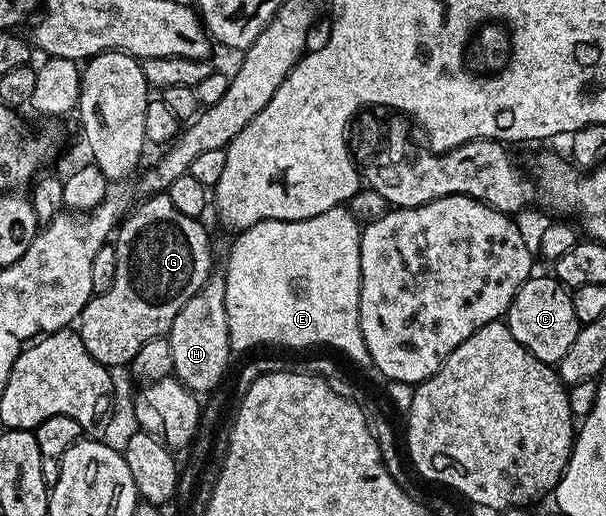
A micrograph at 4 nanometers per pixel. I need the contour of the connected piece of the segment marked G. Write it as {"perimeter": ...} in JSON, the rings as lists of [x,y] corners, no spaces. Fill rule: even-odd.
{"perimeter":[[[168,193],[145,197],[129,209],[114,234],[118,252],[114,284],[107,292],[93,296],[78,319],[82,344],[98,364],[127,367],[147,341],[167,335],[186,300],[208,283],[214,266],[212,242],[204,224],[178,212]]]}

